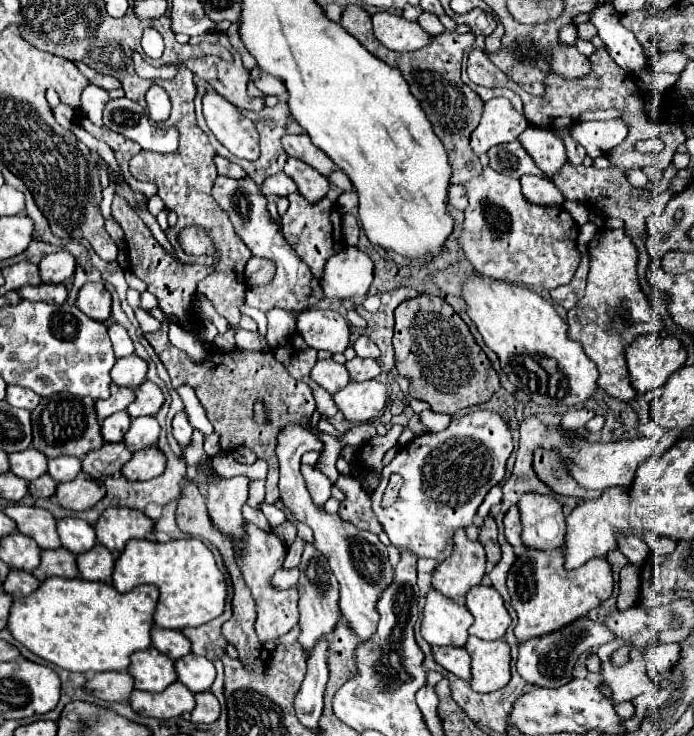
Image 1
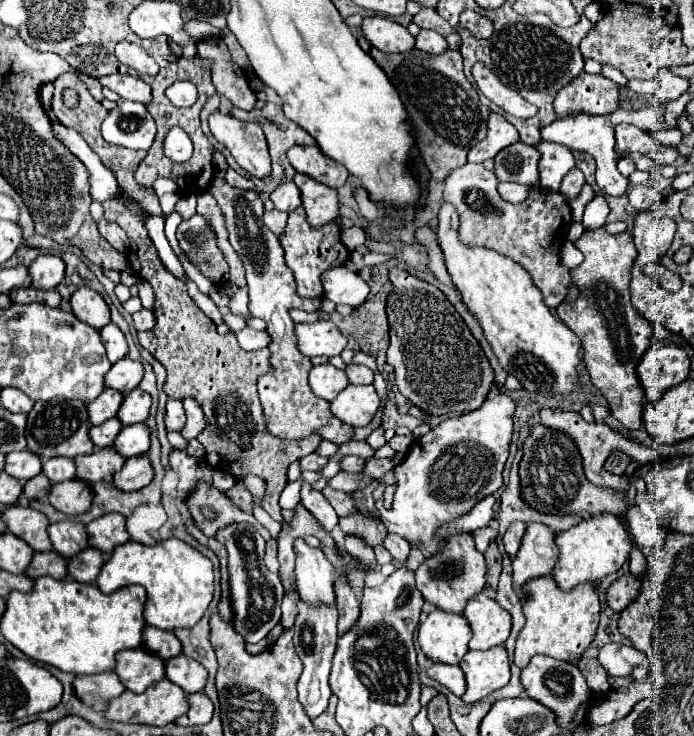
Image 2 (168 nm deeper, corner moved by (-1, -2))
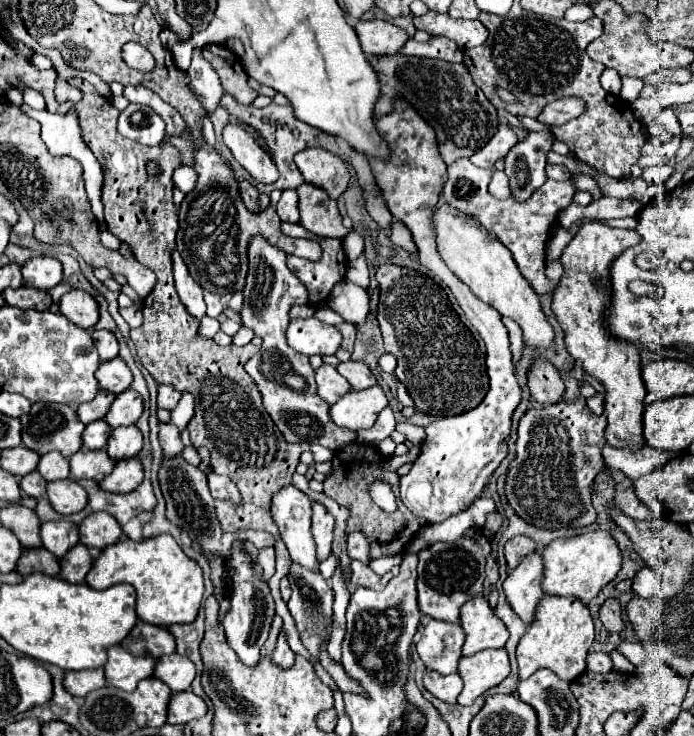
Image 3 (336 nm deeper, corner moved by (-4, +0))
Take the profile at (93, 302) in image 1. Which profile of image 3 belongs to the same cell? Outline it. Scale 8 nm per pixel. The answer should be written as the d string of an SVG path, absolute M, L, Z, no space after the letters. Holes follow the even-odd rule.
M71 289L61 297L59 313L69 317L69 321L81 329L93 329L99 321L99 305L89 293L79 289Z

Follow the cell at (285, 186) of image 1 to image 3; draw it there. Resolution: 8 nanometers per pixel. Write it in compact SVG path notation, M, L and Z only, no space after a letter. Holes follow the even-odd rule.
M285 189L279 203L277 203L277 215L281 221L297 223L299 221L299 207L297 207L297 193L293 189Z

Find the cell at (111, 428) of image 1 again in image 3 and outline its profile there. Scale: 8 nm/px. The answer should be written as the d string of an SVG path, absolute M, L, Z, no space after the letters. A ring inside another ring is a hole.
M103 419L85 425L85 431L81 435L83 447L85 449L103 449L105 447L105 441L109 439L109 433L111 433L111 427L105 425Z

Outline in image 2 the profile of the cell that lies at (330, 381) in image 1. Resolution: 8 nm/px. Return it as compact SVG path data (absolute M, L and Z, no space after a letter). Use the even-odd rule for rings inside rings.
M324 363L324 365L312 367L308 383L314 395L326 401L332 401L348 385L348 377L344 371L336 369L332 363Z

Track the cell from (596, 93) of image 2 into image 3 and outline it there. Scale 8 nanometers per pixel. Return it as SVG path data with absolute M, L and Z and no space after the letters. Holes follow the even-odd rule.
M563 97L563 99L557 99L557 101L549 103L541 111L541 115L537 117L537 121L545 123L547 127L565 125L571 119L579 117L583 111L585 111L585 103L581 99L577 99L577 97Z

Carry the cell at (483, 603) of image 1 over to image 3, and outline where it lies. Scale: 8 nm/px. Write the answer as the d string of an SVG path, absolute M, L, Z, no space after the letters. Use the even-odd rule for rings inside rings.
M477 597L467 601L461 607L459 623L467 635L463 645L463 655L475 655L483 649L499 649L505 647L509 631L505 623L495 615L485 597Z

